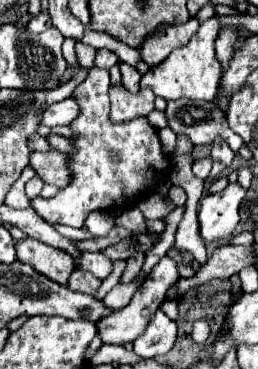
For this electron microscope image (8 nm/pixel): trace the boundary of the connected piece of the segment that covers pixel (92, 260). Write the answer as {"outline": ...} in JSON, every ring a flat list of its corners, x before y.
{"outline":[[82,251,76,261,78,261,76,263,76,269,78,271,90,271,98,279,106,279,110,275,110,271,112,271,112,261,106,259,102,253]]}

